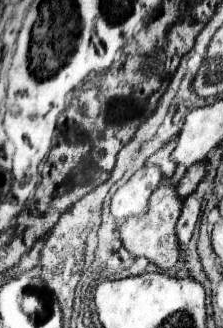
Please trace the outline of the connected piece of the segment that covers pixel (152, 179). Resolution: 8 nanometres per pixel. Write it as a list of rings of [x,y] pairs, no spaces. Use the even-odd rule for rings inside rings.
[[[145,164],[141,170],[137,170],[127,184],[123,184],[113,200],[111,200],[111,212],[117,218],[117,224],[127,220],[129,216],[147,212],[147,202],[153,194],[153,190],[159,186],[163,178],[163,172],[159,166]]]

